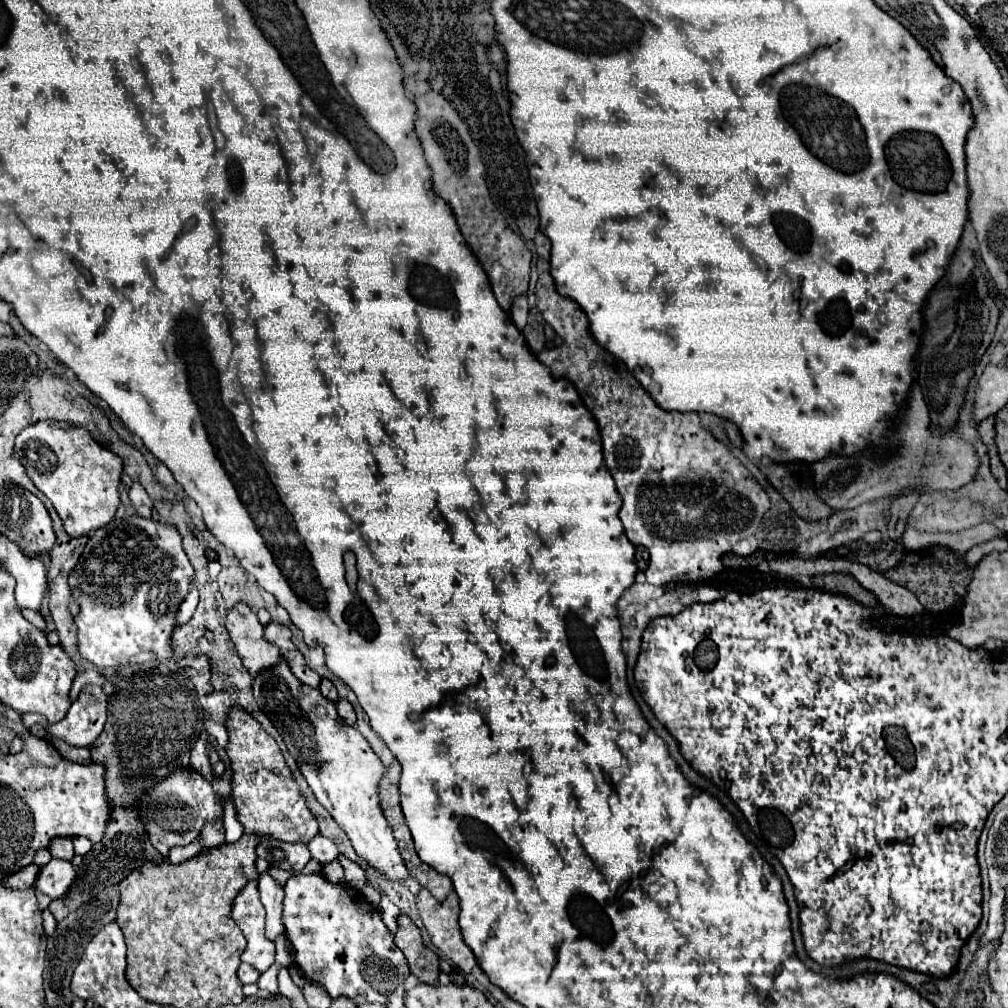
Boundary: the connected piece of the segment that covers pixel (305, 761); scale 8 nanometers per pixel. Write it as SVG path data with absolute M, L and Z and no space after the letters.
M284 661L254 677L252 689L262 713L270 717L286 737L284 743L296 759L314 797L342 827L358 857L382 873L386 881L404 883L408 879L408 871L398 853L392 829L382 813L378 795L378 783L386 769L368 741L354 727L342 723L336 713L336 703L322 697L318 689L302 685Z

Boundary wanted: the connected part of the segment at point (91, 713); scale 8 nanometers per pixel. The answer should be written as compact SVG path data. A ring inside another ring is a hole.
M86 685L70 705L66 717L56 725L48 725L46 718L38 713L25 713L21 717L28 729L41 724L56 739L62 739L72 747L92 747L106 723L106 693L102 687Z

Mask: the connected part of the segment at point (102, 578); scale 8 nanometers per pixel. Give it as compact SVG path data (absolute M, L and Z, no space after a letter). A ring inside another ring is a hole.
M138 515L126 519L114 519L108 527L94 531L80 555L78 565L68 577L72 599L80 605L80 613L74 617L78 629L78 651L82 659L90 661L96 669L120 669L130 663L148 663L170 659L174 655L172 633L176 629L176 615L180 603L188 595L188 581L192 581L194 569L182 549L180 533L172 525L162 525Z

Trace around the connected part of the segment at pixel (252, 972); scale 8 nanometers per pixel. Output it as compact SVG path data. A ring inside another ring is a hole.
M241 963L238 970L237 975L242 981L243 985L246 984L253 984L258 981L258 971L254 967L251 967L251 965L248 965L247 963Z

